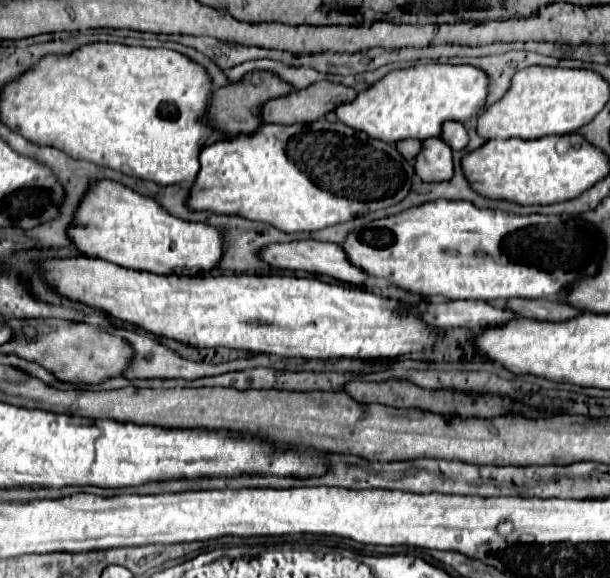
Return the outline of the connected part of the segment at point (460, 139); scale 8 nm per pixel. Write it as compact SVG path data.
M447 120L443 122L443 130L441 130L441 140L445 144L451 144L451 148L457 152L457 150L463 150L469 142L469 136L467 136L467 130L463 128L461 122L453 122L453 120Z

